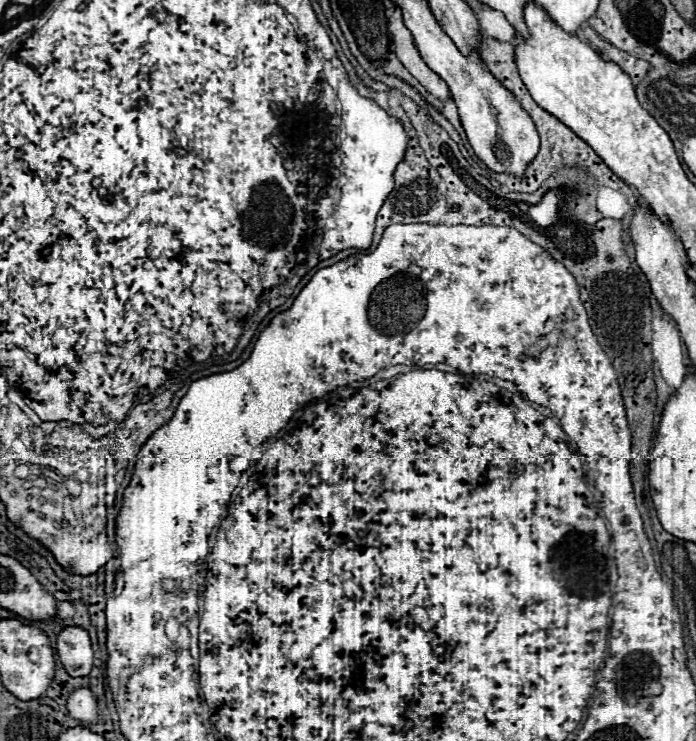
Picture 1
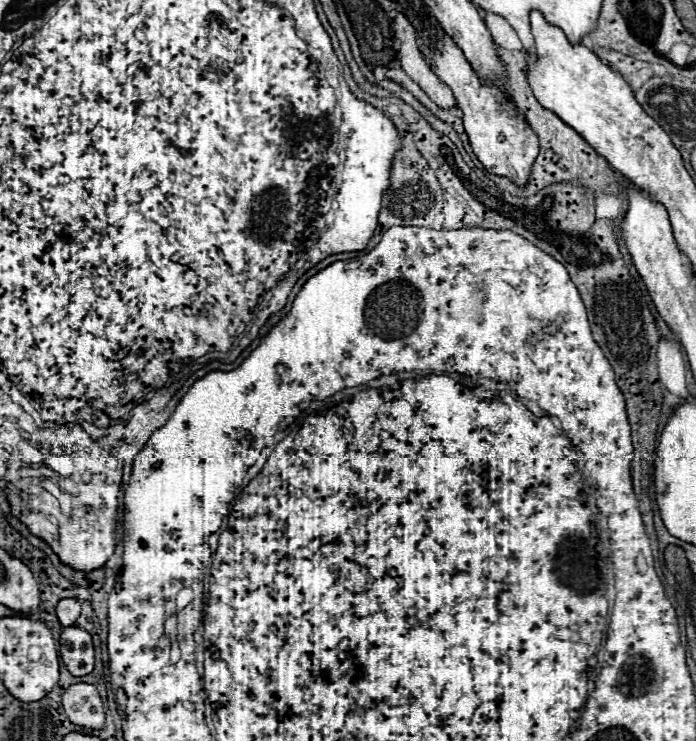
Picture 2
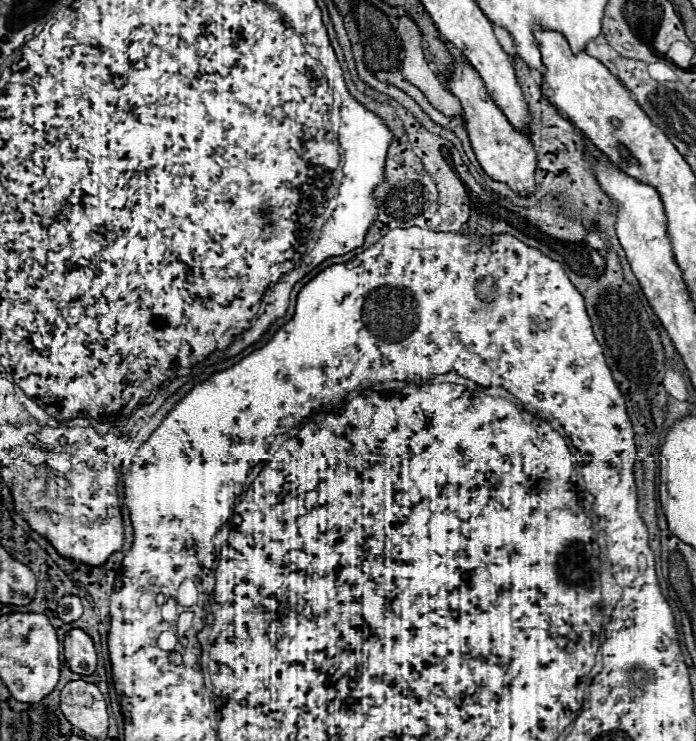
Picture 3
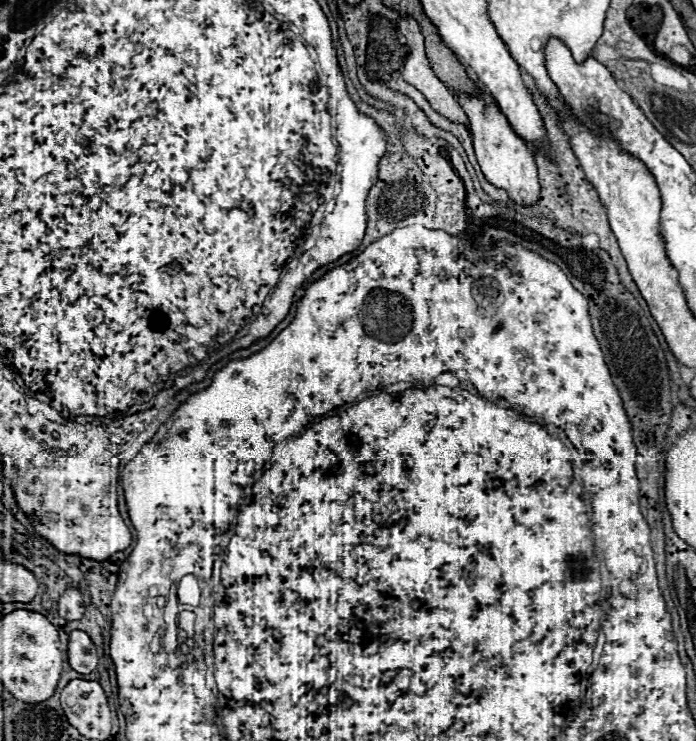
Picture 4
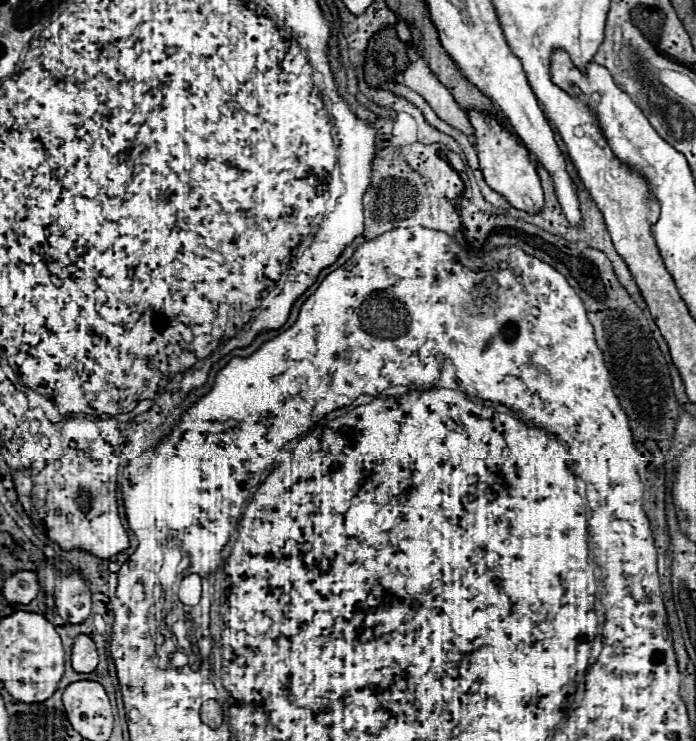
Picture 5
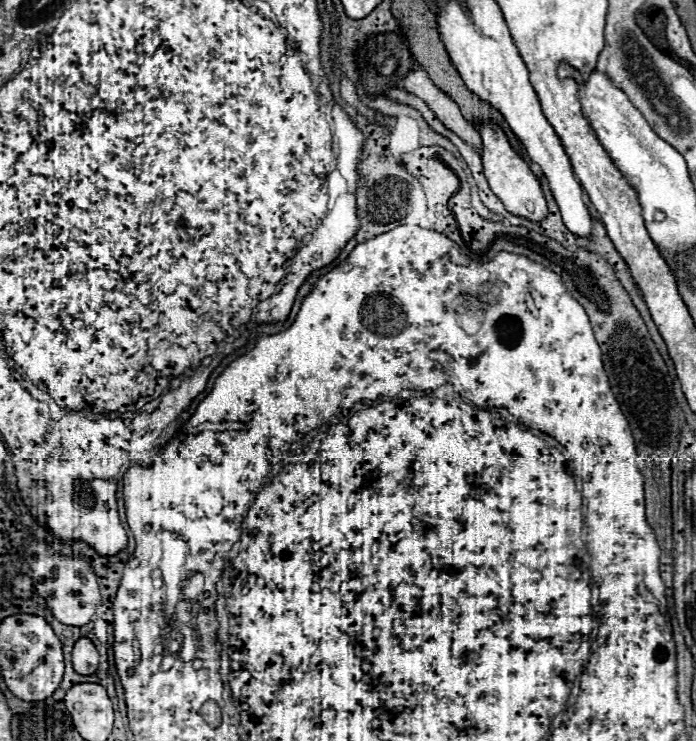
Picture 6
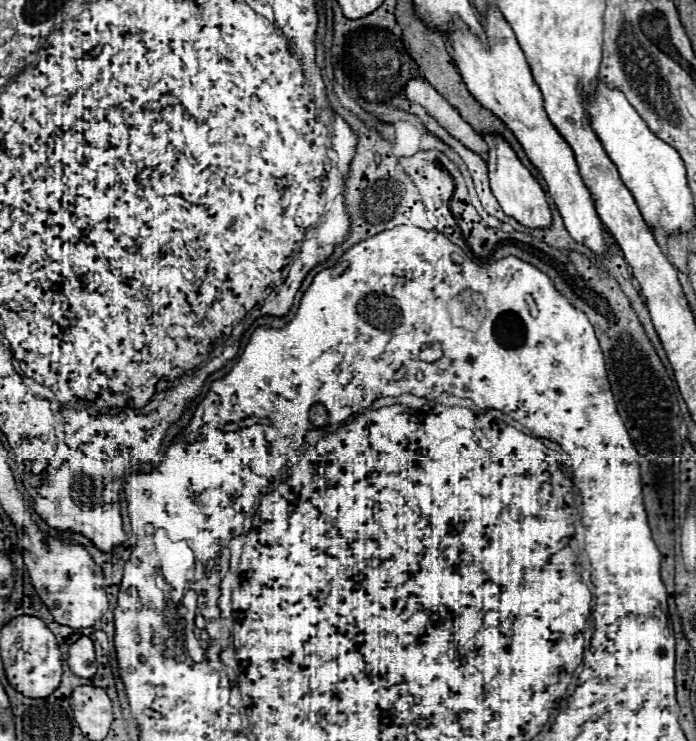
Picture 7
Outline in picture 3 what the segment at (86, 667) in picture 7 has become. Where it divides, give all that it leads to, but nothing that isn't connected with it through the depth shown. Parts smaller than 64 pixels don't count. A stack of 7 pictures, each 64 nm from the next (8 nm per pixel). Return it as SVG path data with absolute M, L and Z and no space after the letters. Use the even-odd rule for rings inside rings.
M74 628L66 634L64 656L66 656L66 666L72 672L88 676L96 670L96 650L92 638L80 628Z

